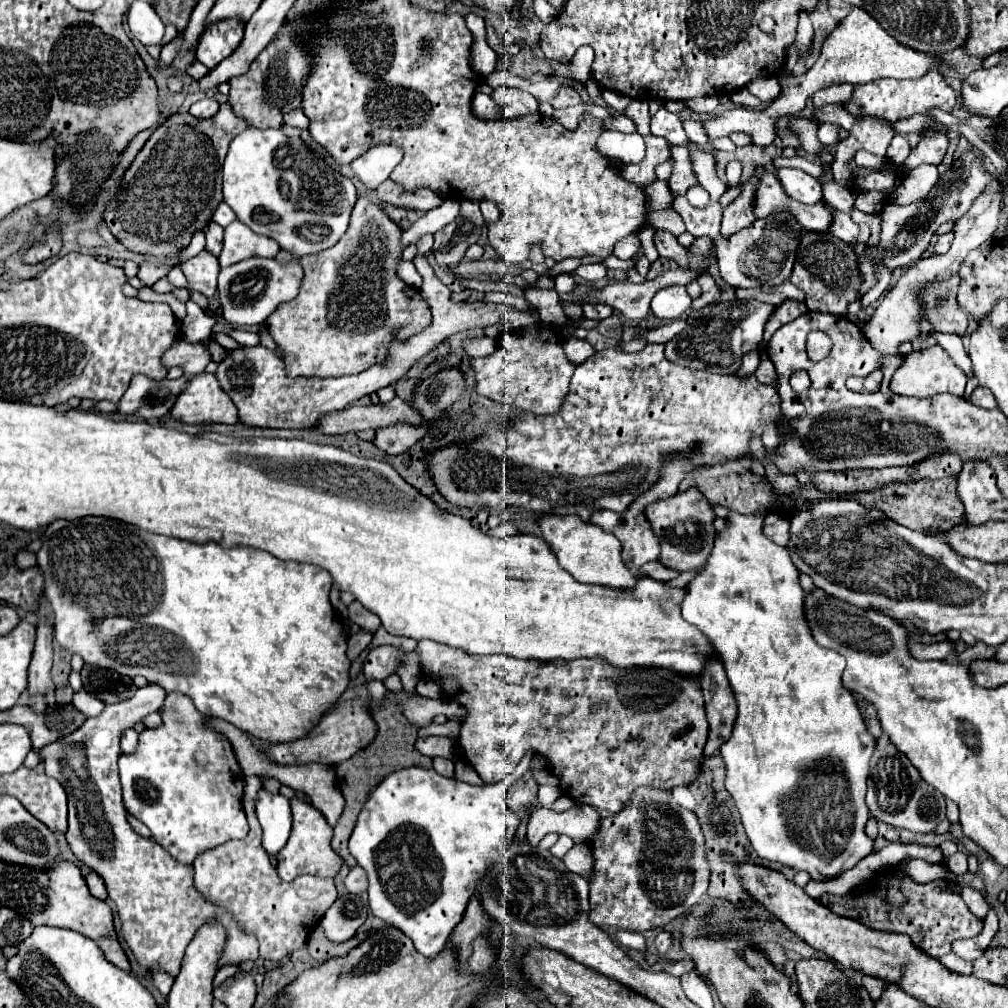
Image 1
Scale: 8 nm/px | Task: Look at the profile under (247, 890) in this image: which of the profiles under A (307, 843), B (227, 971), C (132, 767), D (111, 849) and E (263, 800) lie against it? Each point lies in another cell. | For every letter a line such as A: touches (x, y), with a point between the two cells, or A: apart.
A: touches (300, 875)
B: apart
C: touches (232, 839)
D: touches (226, 909)
E: touches (259, 823)

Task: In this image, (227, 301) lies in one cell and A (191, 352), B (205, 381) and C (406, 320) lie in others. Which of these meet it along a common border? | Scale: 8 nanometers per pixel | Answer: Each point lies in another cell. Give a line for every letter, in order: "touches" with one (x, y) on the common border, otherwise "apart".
A: apart
B: apart
C: touches (297, 293)

